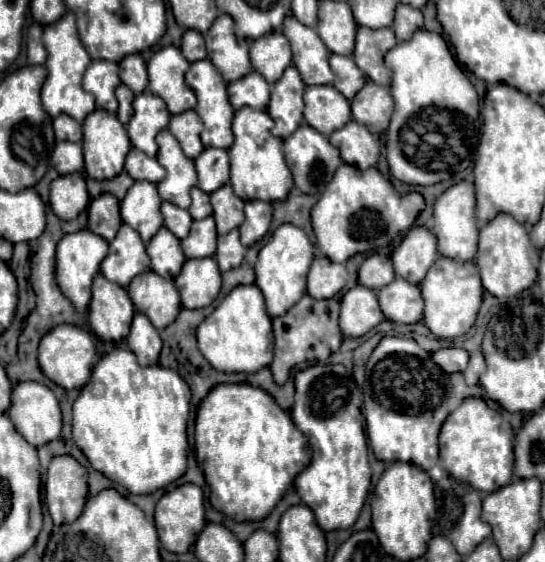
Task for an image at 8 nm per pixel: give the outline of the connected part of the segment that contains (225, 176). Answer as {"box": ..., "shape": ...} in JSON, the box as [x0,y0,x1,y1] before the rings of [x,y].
{"box":[195,148,229,194],"shape":[[[205,148],[195,158],[195,168],[199,176],[197,186],[207,194],[229,182],[229,156],[223,148]]]}

